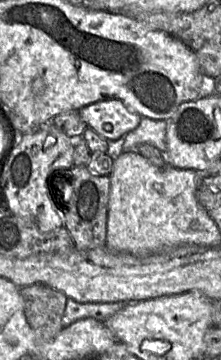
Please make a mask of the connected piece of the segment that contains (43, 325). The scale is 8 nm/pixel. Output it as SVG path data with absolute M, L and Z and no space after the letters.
M29 285L20 289L26 318L39 341L51 342L64 328L62 318L68 297L48 285Z

